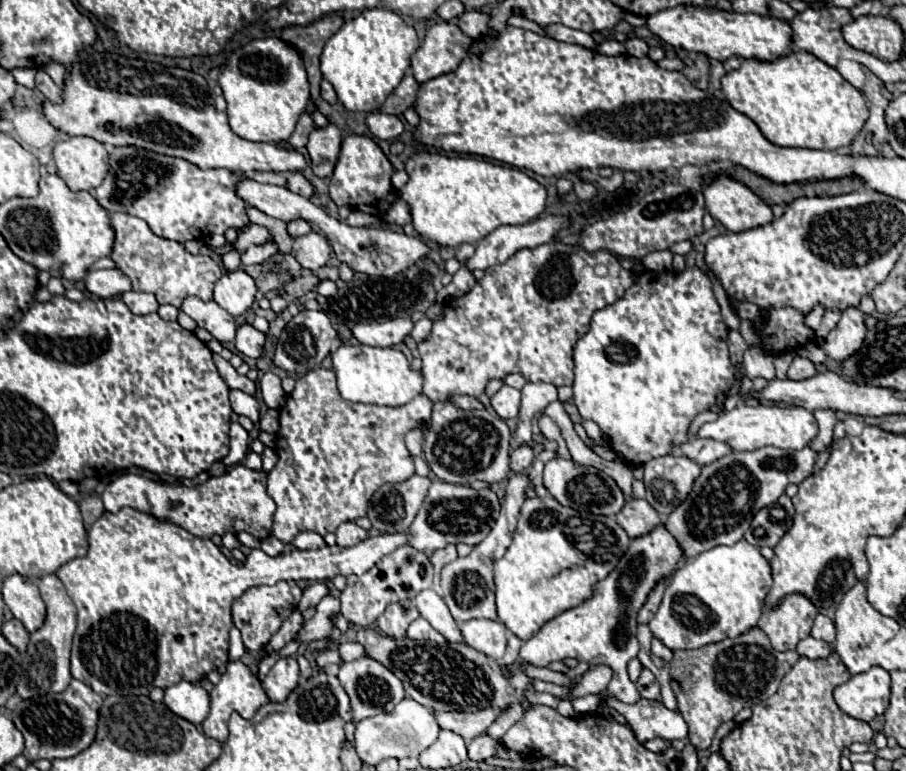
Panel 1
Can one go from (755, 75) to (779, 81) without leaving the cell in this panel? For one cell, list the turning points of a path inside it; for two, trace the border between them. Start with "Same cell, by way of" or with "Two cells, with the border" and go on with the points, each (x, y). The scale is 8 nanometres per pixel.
Same cell, by way of (772, 91)

